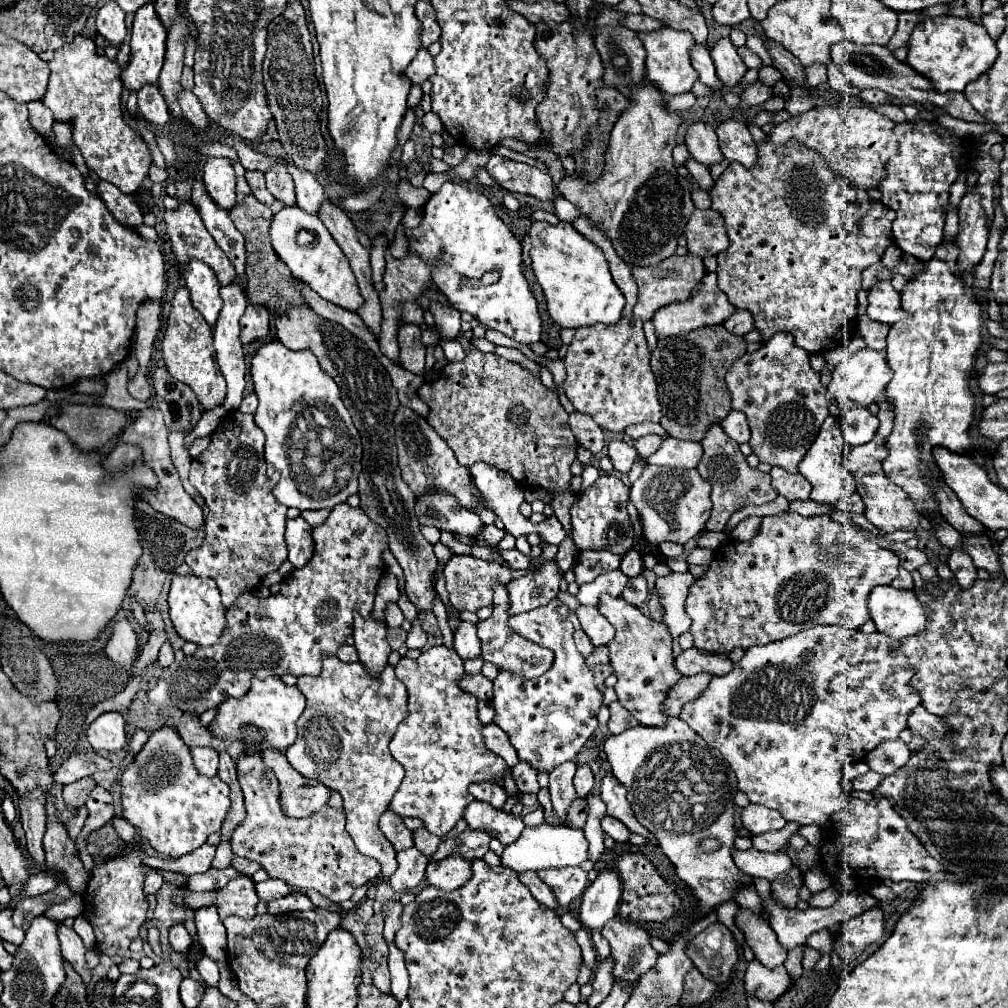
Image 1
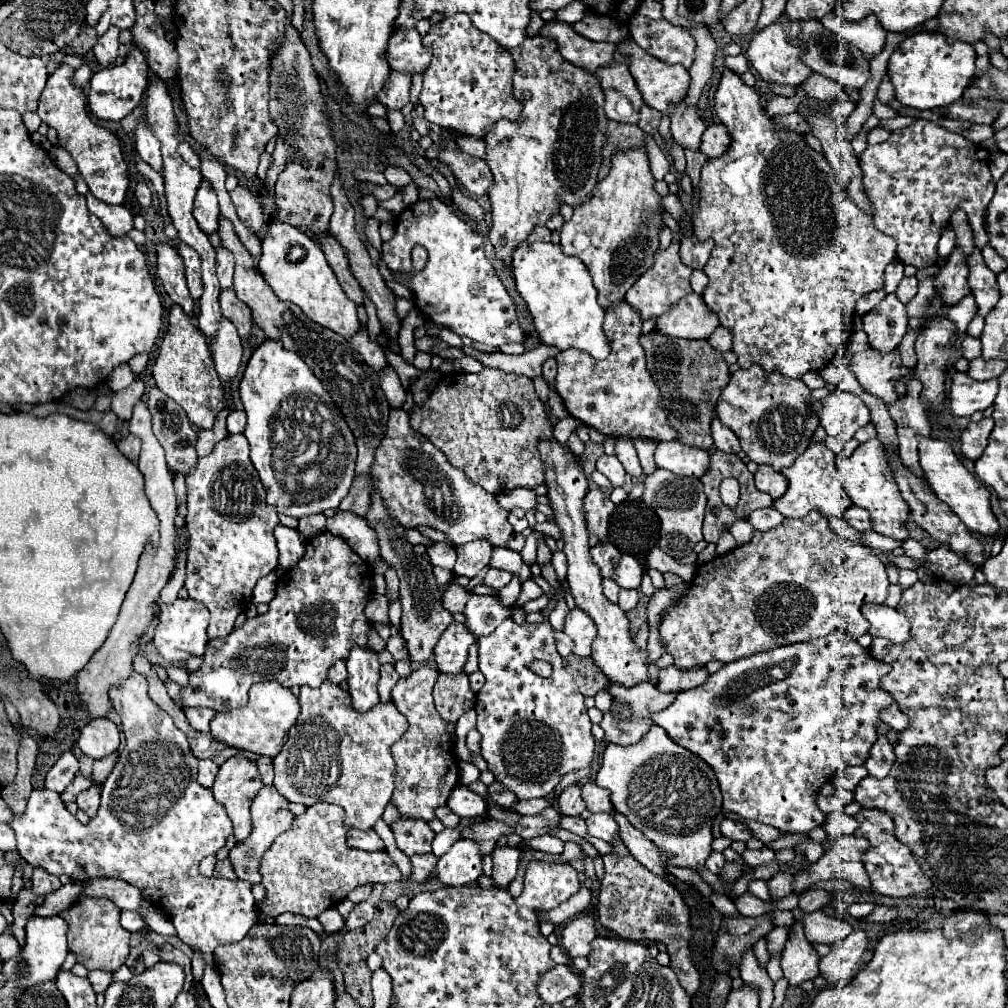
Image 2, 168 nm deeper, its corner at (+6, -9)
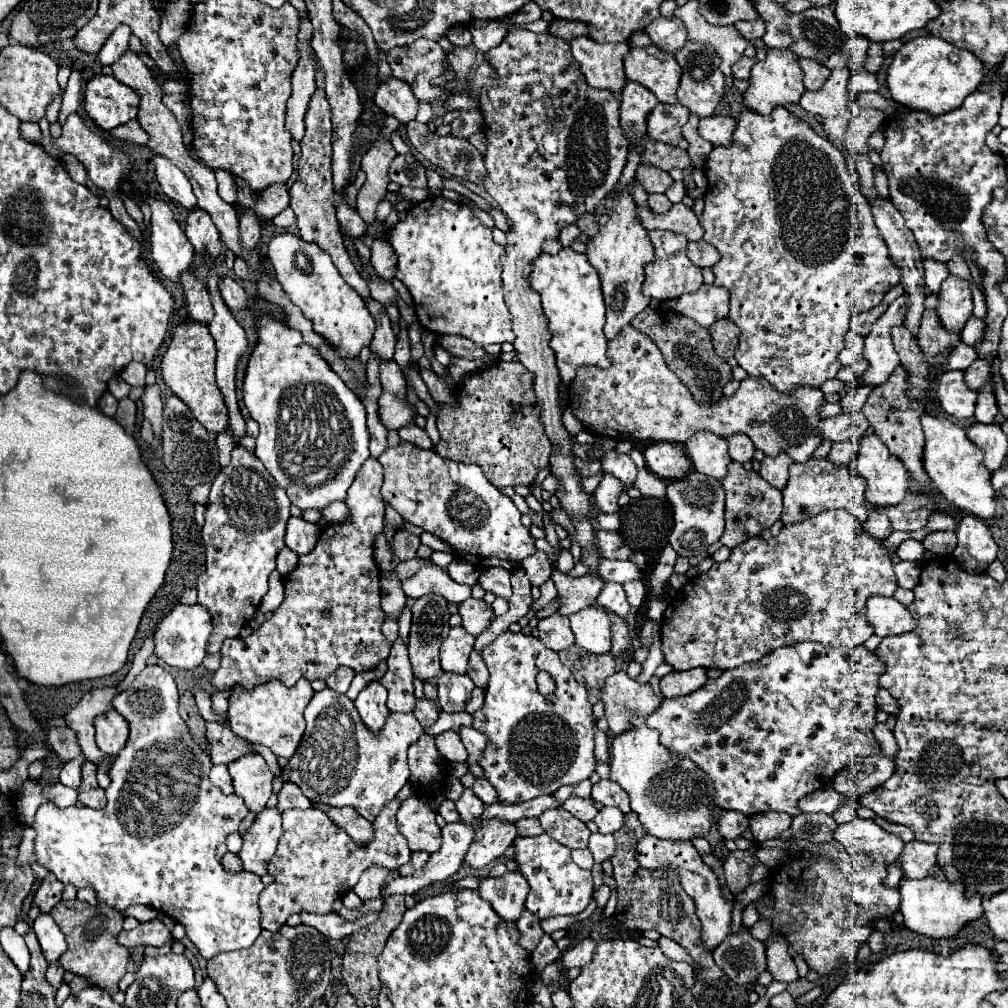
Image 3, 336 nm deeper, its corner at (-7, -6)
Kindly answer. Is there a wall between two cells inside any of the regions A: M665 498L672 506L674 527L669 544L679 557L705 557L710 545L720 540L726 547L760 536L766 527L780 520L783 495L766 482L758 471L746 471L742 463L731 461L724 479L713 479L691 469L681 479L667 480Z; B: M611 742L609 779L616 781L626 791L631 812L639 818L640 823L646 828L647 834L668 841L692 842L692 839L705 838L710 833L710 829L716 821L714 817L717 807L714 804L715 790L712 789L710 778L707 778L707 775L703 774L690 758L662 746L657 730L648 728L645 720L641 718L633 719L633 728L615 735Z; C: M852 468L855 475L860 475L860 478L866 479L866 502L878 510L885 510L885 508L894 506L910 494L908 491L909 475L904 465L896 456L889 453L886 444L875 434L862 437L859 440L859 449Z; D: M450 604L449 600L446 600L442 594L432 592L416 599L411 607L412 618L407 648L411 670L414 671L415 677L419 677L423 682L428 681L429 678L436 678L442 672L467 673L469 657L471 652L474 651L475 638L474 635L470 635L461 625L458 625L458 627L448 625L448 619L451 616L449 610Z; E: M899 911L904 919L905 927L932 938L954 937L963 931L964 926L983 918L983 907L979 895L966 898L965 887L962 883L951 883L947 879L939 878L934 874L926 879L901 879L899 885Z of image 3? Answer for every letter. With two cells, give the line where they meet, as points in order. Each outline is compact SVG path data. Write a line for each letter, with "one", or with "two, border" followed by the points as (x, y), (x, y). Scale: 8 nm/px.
A: two, border (721, 480), (724, 493), (724, 529), (720, 539)
B: one
C: one
D: two, border (451, 627), (439, 646), (438, 655), (443, 671)
E: one

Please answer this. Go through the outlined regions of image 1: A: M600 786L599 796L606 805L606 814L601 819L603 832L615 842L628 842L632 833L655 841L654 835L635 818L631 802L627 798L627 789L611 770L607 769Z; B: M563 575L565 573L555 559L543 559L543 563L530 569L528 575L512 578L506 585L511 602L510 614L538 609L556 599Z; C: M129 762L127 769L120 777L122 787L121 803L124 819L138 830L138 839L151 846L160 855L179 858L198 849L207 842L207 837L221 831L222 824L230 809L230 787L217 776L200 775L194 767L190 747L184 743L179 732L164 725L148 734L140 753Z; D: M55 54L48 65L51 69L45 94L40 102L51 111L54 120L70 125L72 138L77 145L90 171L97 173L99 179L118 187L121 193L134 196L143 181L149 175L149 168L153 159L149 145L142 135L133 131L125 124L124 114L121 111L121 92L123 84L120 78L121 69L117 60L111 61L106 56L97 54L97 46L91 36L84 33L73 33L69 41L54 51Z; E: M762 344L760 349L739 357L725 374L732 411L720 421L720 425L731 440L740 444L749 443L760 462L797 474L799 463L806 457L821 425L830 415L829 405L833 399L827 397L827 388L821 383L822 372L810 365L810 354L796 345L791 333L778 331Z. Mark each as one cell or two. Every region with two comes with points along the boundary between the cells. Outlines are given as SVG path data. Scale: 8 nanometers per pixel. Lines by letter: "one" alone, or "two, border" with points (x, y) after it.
A: two, border (606, 814), (620, 820), (631, 833)
B: one
C: one
D: one
E: two, border (732, 410), (740, 410), (746, 416), (750, 431), (749, 442)

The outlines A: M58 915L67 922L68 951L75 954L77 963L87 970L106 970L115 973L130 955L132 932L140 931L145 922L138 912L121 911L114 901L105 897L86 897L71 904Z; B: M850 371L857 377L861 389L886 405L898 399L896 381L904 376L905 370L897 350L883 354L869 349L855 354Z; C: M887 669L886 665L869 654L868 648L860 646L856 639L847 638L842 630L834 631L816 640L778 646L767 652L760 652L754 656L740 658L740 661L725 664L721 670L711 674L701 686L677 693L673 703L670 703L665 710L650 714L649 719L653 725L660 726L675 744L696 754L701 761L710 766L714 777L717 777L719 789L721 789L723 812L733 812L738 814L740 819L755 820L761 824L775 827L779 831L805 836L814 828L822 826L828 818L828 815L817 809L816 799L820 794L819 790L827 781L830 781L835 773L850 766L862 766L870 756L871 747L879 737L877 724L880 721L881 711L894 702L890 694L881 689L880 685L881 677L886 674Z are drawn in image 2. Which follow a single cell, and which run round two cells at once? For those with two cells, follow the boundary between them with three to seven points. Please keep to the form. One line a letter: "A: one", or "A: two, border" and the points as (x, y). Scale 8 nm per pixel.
A: two, border (122, 911), (119, 914), (119, 923), (131, 932)
B: one
C: one

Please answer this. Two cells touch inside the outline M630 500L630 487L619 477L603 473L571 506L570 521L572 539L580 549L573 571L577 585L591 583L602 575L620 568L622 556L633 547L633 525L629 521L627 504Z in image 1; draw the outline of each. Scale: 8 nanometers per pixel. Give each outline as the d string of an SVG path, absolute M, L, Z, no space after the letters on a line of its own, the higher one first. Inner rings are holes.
M603 473L571 506L570 521L572 539L580 551L605 549L607 552L625 555L633 547L633 525L629 521L627 504L630 500L630 487L619 477Z
M605 549L580 551L573 571L577 585L591 583L602 575L620 568L622 556Z

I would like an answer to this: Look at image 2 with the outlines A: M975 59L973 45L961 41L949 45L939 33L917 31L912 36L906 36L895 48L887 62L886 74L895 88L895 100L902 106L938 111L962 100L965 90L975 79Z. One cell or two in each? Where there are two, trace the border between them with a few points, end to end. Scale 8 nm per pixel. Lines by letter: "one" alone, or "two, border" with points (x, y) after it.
A: one

